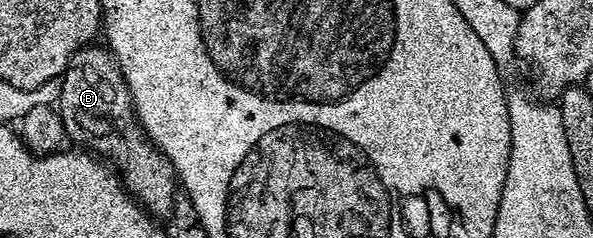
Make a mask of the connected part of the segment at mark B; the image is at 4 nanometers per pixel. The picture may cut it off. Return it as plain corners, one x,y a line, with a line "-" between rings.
86,46
80,52
76,52
71,58
71,62
65,67
64,76
60,77
61,104
59,103
59,111
63,118
65,135
72,143
73,140
77,143
74,145
80,146
90,153
102,154
101,152
110,152
113,155
113,160
111,159
112,167
117,175
121,177
126,193
132,194
137,203
149,213
150,217
168,217
173,210
173,198
175,195
175,189
173,189
173,184
175,188
173,164
158,148
153,146
145,131
138,124
129,87
123,78
121,67
113,59
112,52
104,47
101,47
102,49
97,47

